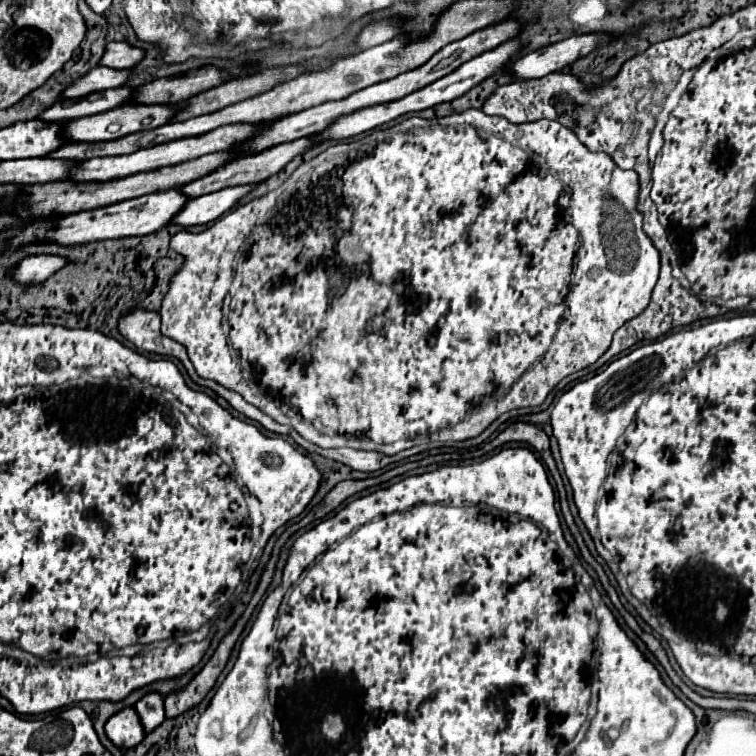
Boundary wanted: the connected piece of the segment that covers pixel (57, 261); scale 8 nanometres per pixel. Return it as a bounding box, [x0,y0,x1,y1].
[14,255,68,287]

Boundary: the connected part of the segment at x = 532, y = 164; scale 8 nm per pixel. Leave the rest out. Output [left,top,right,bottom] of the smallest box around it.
[160,109,660,455]

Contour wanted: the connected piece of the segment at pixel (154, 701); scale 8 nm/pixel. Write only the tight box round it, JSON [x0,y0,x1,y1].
[136,693,164,733]

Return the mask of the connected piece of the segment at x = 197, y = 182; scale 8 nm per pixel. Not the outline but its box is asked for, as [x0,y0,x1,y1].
[180,137,314,199]

